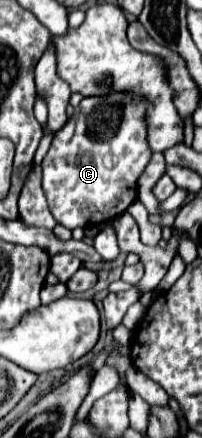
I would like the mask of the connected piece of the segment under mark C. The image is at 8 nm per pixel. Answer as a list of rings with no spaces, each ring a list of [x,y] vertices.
[[[109,94],[107,98],[83,98],[81,104],[77,106],[75,114],[69,118],[69,122],[59,132],[55,132],[53,142],[51,142],[51,148],[49,148],[49,152],[47,152],[41,168],[43,168],[43,190],[45,190],[45,196],[47,196],[47,202],[49,202],[49,210],[51,210],[53,218],[59,224],[63,224],[69,230],[105,224],[105,222],[113,220],[115,216],[121,216],[137,200],[137,180],[145,172],[145,168],[147,168],[147,164],[151,160],[151,154],[153,154],[151,148],[149,148],[149,142],[147,142],[147,124],[145,124],[147,106],[149,106],[147,98],[139,98],[137,94]]]

